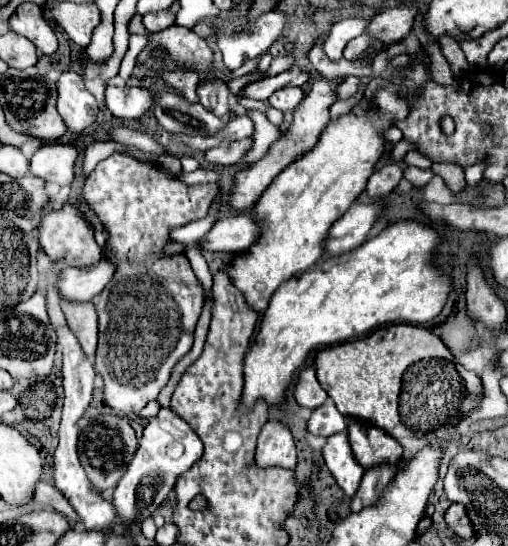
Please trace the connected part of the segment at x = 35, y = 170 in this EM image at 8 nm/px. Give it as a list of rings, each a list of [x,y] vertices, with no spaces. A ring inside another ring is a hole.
[[[53,143],[41,147],[31,157],[31,173],[43,181],[55,181],[59,185],[71,185],[75,179],[75,161],[79,147],[75,143]]]

